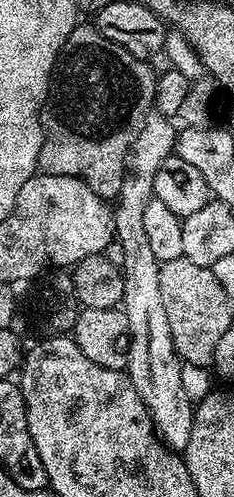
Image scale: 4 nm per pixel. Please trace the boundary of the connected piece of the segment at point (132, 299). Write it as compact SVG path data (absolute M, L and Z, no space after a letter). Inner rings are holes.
M158 111L148 114L142 131L126 153L121 191L114 202L113 212L117 246L123 252L121 268L124 297L121 308L131 332L131 350L125 372L151 413L151 421L163 444L172 450L181 451L189 443L193 397L191 401L187 394L187 385L183 382L185 365L175 352L175 344L169 331L169 318L165 316L165 306L161 303L161 263L157 255L153 255L153 250L149 248L149 239L145 236L145 207L154 198L153 182L161 164L174 154L178 130L170 121L172 120L166 114Z

